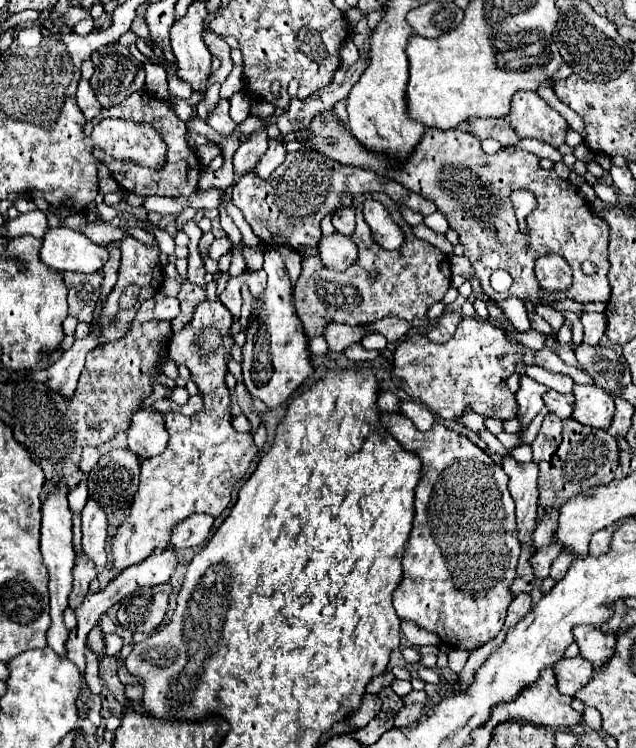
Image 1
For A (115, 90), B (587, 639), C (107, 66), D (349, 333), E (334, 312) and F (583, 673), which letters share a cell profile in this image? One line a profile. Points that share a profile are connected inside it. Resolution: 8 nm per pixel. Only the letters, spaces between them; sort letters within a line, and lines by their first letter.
A C
B
D
E
F

